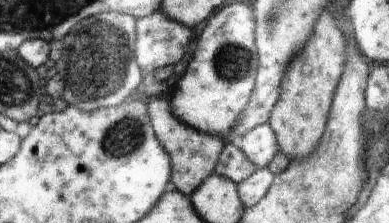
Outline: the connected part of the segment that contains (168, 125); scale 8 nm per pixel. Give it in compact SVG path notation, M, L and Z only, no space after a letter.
M151 97L147 100L147 105L155 136L170 156L170 188L177 189L190 197L204 179L213 174L224 142L215 135L198 131L182 123L172 113L169 100Z

